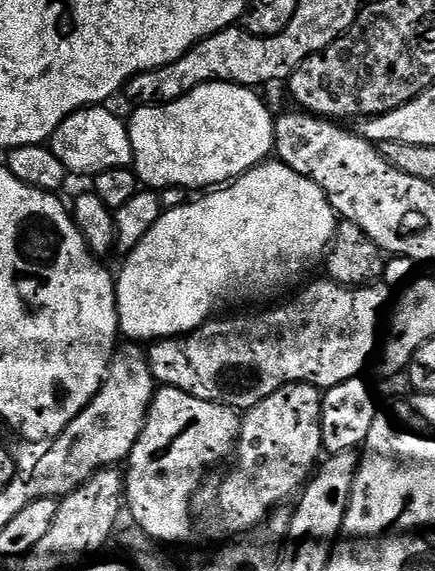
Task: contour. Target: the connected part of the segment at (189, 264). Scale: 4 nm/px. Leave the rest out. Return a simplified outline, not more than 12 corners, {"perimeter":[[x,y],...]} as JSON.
{"perimeter":[[265,161],[127,252],[120,335],[272,299],[328,250],[326,193]]}

